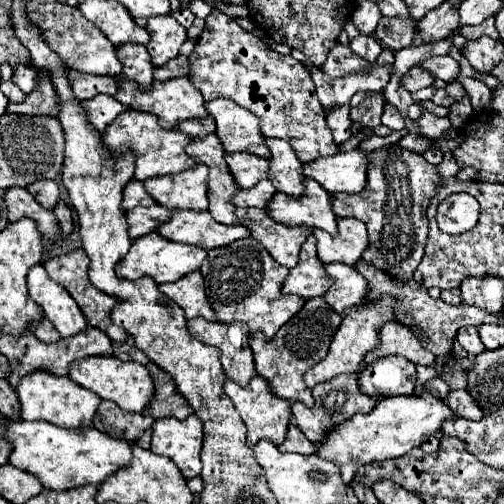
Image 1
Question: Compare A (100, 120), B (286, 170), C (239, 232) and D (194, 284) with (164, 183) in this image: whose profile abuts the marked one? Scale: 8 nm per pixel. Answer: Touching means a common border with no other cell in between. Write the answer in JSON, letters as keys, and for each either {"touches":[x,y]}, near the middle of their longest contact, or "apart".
{"A":"apart","B":"apart","C":{"touches":[191,209]},"D":"apart"}

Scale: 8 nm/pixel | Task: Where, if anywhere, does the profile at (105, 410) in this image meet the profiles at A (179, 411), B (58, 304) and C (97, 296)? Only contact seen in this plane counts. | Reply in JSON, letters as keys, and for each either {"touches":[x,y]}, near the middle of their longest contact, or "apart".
{"A":{"touches":[150,415]},"B":"apart","C":"apart"}

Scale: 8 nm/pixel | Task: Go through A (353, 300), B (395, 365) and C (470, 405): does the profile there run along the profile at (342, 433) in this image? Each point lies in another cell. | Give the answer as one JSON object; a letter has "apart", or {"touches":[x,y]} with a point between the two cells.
{"A":"apart","B":{"touches":[395,395]},"C":{"touches":[451,407]}}

